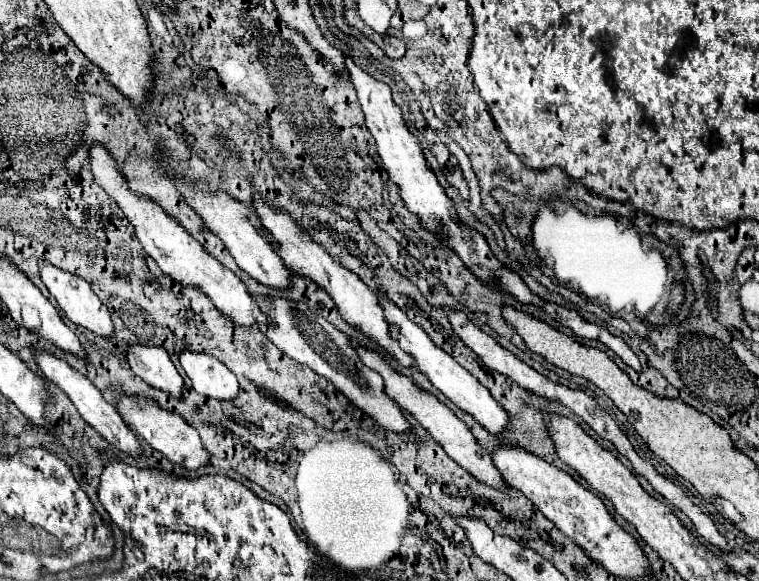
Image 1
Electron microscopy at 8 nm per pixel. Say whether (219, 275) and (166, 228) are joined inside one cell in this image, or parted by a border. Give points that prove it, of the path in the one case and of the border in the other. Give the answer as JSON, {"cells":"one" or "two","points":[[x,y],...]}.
{"cells":"one","points":[[189,256]]}

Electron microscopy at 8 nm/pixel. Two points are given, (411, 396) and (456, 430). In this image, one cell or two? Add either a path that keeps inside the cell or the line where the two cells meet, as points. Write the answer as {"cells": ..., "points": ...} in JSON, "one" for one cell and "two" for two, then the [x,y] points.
{"cells":"one","points":[[434,414]]}

